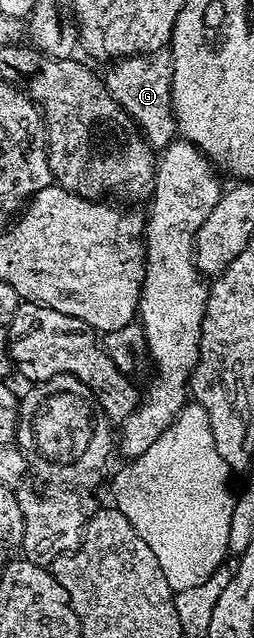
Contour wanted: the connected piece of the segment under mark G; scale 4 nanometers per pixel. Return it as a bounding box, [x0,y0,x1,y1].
[102,54,177,149]

